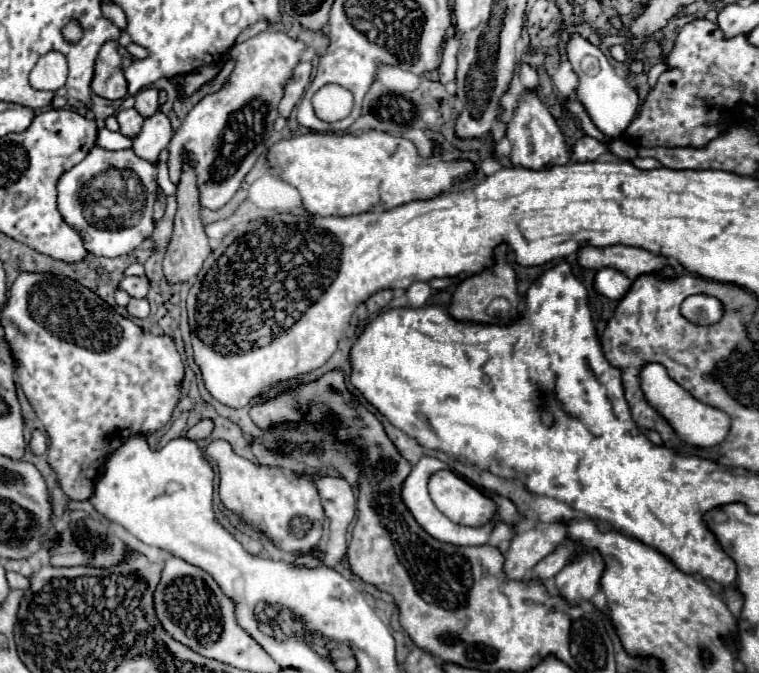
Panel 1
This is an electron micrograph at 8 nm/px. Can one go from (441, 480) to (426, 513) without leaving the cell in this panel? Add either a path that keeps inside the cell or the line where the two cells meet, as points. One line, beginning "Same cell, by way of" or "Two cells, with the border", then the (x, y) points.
Two cells, with the border (432, 499), (438, 511), (458, 525), (481, 527), (493, 520)

